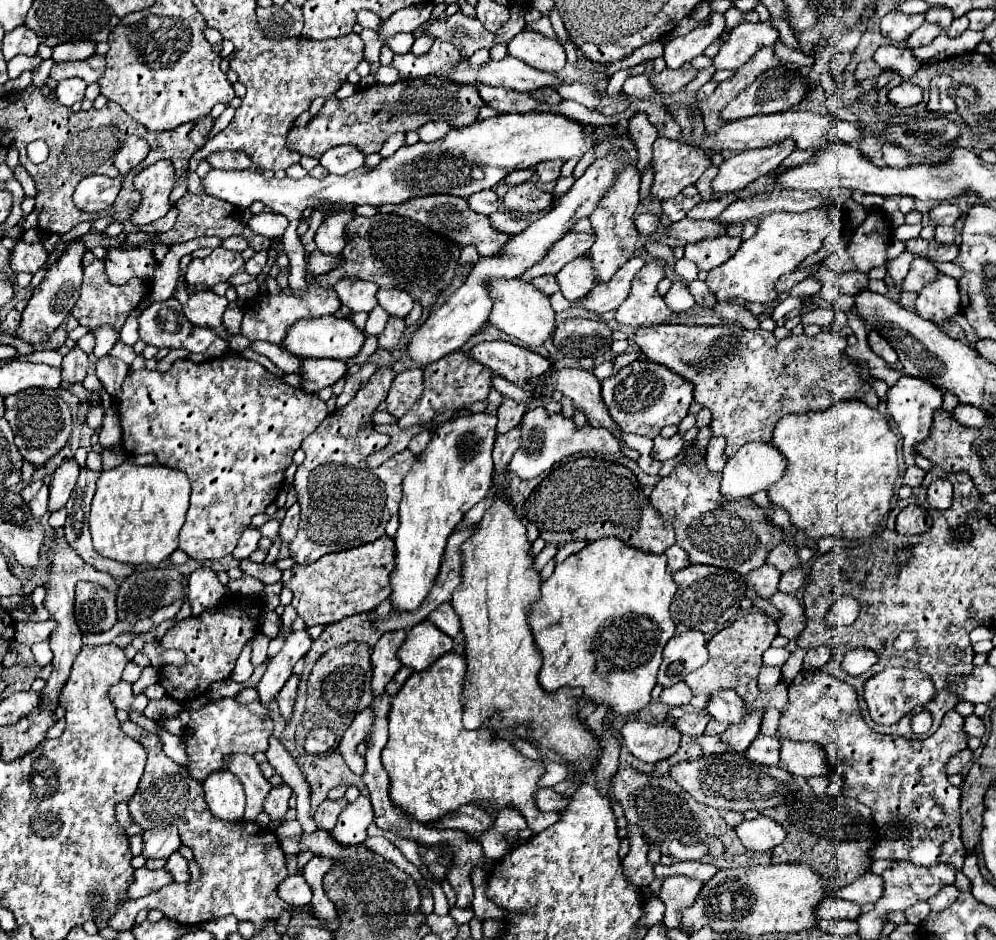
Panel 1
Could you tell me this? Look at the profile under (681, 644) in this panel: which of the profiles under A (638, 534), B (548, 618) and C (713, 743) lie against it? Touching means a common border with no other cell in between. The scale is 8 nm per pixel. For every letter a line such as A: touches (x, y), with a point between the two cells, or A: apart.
A: apart
B: touches (662, 657)
C: apart

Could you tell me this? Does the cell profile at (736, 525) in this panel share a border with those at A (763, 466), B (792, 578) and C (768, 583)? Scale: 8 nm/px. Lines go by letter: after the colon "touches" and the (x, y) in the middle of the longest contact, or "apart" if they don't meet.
A: touches (727, 498)
B: apart
C: touches (754, 568)

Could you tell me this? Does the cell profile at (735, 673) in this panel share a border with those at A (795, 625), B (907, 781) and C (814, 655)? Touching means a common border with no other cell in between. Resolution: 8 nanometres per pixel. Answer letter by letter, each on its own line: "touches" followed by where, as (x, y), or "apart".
A: touches (776, 625)
B: touches (788, 699)
C: apart

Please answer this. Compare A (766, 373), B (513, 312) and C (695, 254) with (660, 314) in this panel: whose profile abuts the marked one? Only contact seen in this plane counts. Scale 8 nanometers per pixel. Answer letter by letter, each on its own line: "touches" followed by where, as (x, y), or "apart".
A: touches (655, 324)
B: apart
C: apart

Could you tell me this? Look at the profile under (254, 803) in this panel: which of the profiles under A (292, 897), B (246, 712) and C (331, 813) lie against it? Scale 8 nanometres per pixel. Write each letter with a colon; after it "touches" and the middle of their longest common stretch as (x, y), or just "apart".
A: apart
B: touches (234, 753)
C: apart

